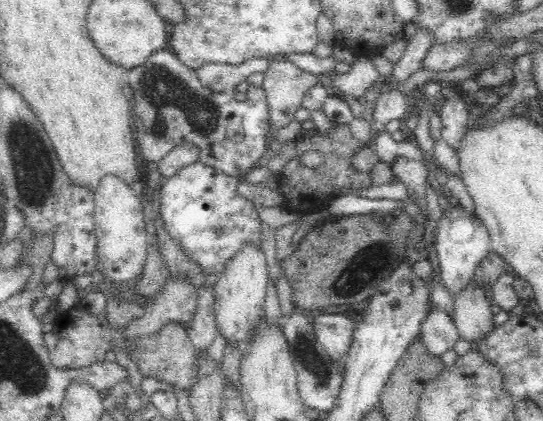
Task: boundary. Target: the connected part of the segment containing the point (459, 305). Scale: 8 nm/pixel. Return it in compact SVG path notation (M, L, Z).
M469 280L467 286L458 291L454 297L454 322L458 329L458 336L470 343L480 342L495 329L489 308L493 302L487 298L485 287Z

